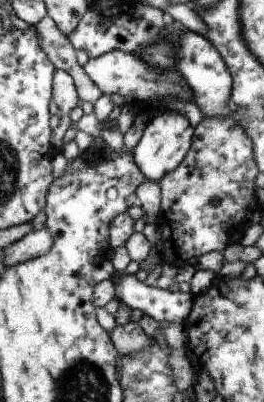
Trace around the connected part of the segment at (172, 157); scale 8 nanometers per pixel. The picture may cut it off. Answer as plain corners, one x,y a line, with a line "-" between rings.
165,110
157,114
148,124
141,141
134,149
136,163
149,182
160,182
168,173
175,171
185,157
189,143
191,143
191,125
187,123
185,117
181,117
181,112

